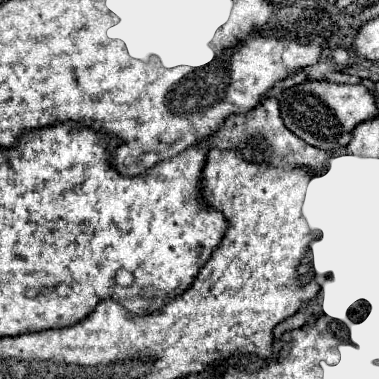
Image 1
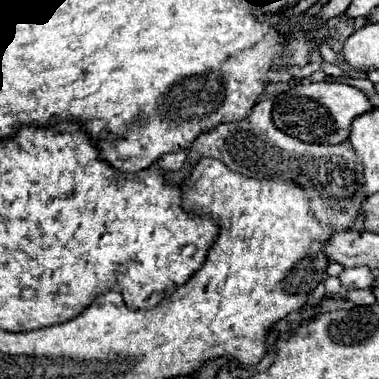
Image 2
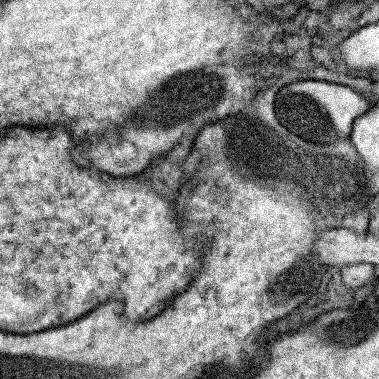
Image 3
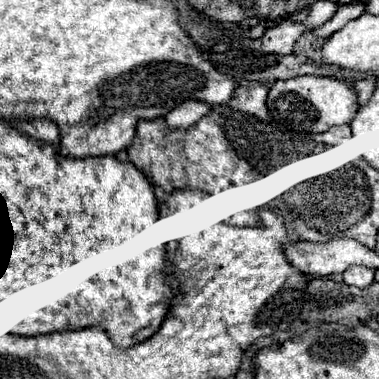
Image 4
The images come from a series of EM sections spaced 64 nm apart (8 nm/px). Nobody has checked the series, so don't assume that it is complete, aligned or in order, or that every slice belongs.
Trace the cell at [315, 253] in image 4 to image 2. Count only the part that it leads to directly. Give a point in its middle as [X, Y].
[375, 251]

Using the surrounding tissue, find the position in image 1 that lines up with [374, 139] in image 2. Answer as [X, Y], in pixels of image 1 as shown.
[374, 142]

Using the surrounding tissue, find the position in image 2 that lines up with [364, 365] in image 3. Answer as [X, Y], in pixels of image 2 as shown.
[364, 367]

